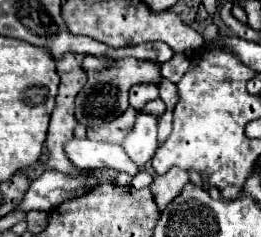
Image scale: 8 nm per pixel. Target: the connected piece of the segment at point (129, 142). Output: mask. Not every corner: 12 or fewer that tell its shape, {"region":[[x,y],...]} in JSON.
{"region":[[138,113],[122,143],[138,165],[158,149],[158,117]]}

